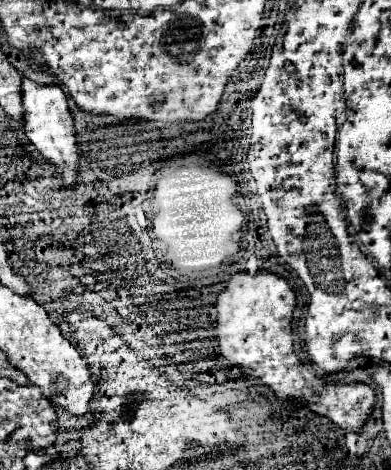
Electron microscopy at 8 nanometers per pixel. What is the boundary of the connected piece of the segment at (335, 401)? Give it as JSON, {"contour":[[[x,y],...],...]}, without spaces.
{"contour":[[[367,384],[323,386],[321,406],[311,406],[317,414],[327,416],[345,432],[361,432],[375,406],[375,390]]]}

